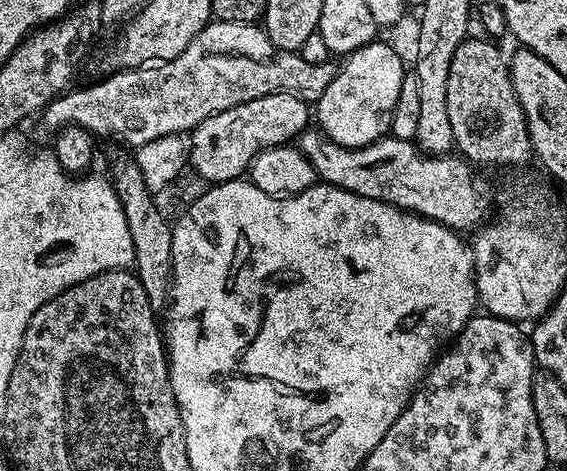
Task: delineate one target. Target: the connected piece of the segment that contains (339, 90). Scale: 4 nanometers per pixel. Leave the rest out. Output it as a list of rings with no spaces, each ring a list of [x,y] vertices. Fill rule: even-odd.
[[[382,39],[370,41],[365,47],[346,54],[344,61],[347,62],[338,66],[336,77],[325,93],[314,102],[313,117],[318,128],[333,139],[333,143],[356,149],[388,136],[391,112],[397,107],[405,66],[398,51]]]

